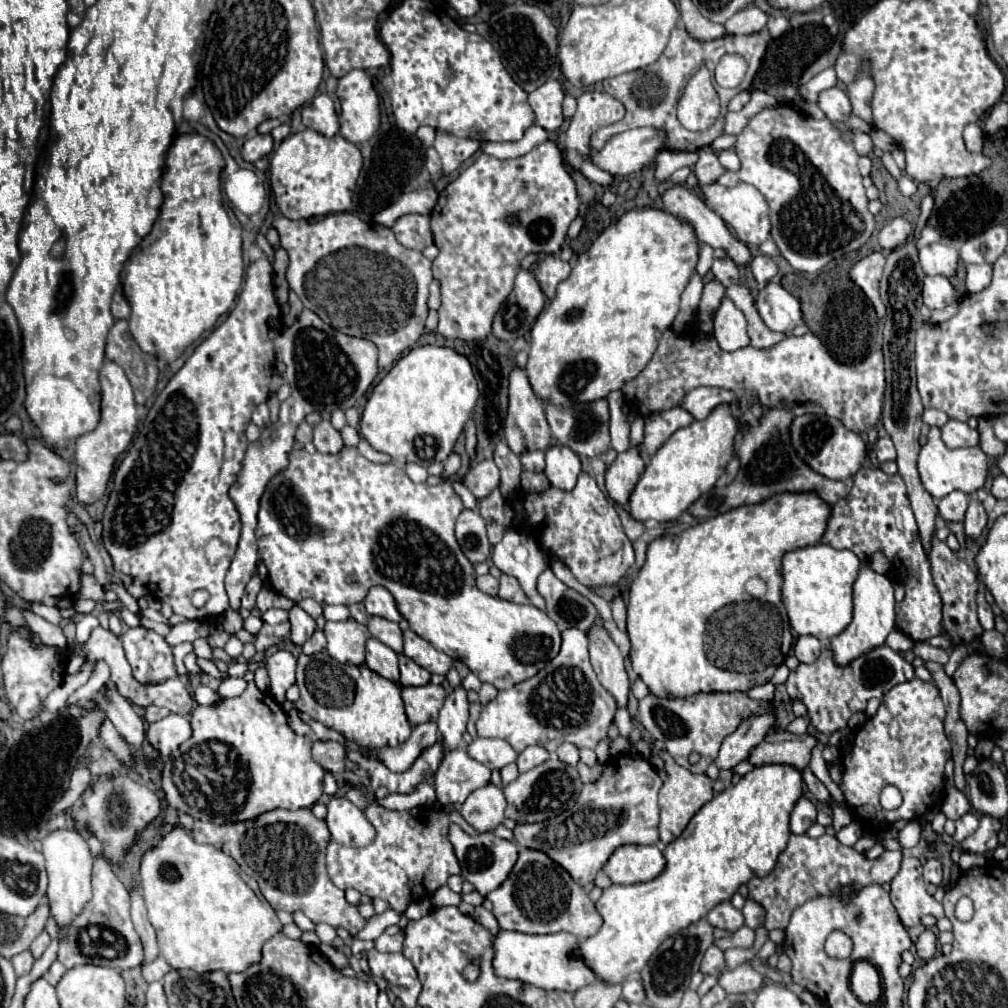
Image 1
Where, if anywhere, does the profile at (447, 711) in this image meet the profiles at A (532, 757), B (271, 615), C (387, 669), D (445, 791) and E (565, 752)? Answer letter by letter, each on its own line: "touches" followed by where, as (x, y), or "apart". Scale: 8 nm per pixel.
A: apart
B: apart
C: apart
D: touches (454, 748)
E: apart

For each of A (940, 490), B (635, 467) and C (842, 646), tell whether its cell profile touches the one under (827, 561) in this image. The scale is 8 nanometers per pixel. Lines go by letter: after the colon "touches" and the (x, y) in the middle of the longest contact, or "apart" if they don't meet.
A: apart
B: apart
C: touches (852, 606)

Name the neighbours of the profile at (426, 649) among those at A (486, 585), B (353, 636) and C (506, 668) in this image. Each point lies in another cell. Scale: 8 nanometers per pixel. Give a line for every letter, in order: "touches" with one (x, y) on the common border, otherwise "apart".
A: apart
B: apart
C: touches (431, 644)

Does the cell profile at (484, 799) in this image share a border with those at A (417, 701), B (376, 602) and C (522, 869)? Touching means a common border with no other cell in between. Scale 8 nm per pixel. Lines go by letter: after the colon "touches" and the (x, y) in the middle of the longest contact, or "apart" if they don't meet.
A: apart
B: apart
C: apart

